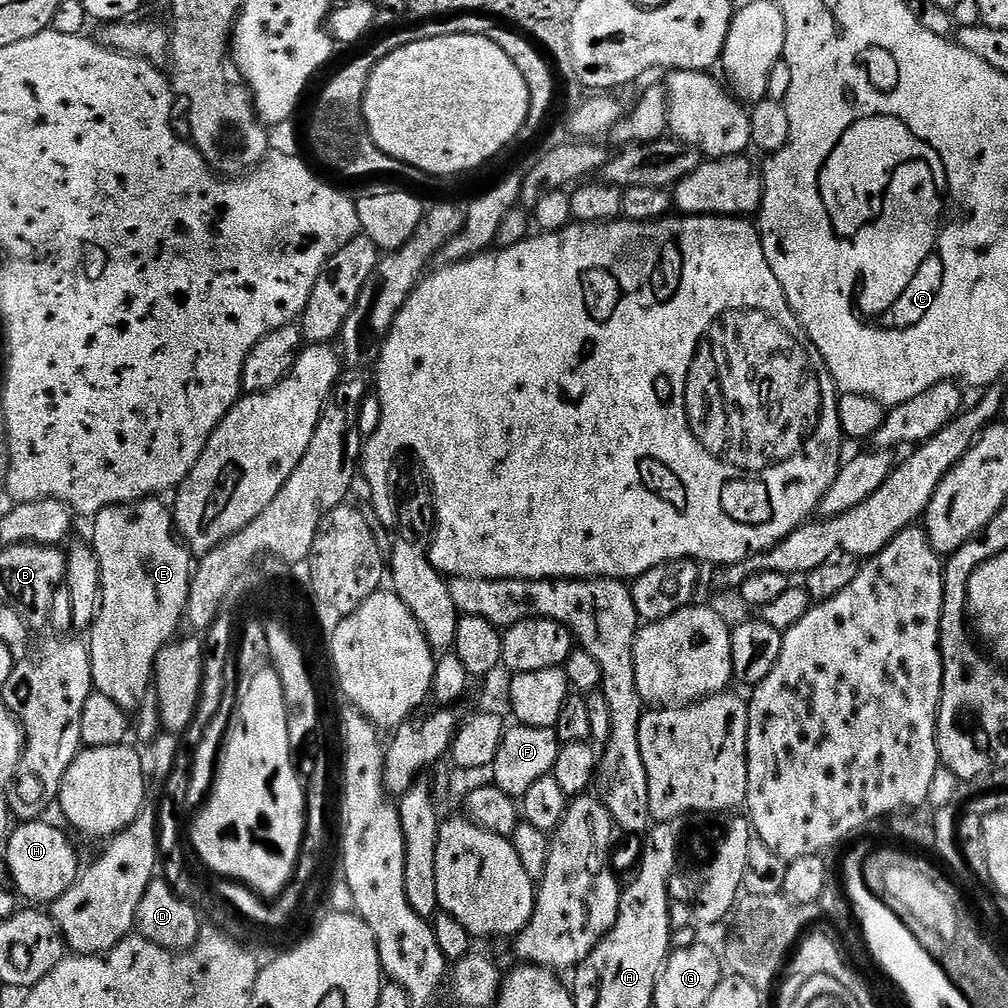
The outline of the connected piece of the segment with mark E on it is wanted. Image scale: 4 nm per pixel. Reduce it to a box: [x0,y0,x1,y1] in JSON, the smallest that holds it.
[86,498,194,714]

